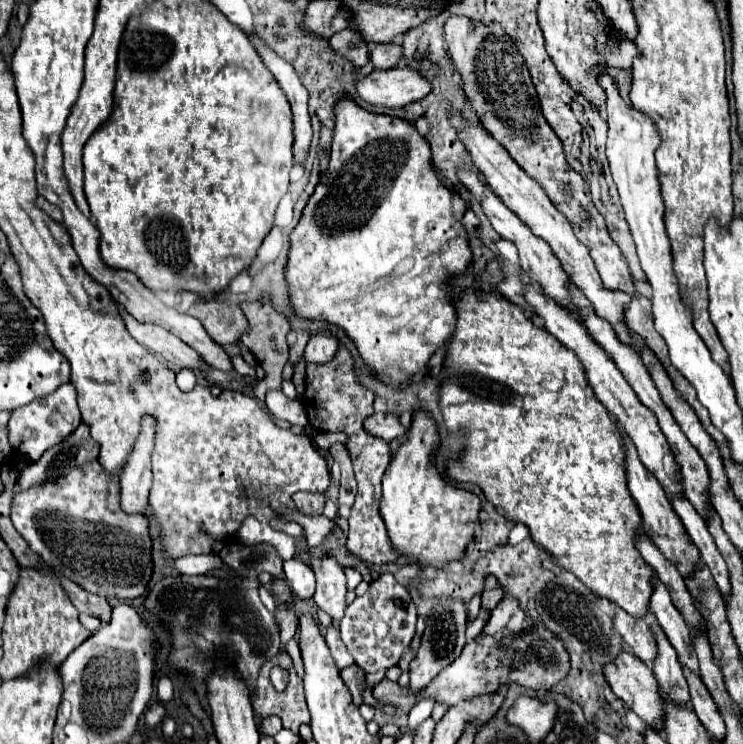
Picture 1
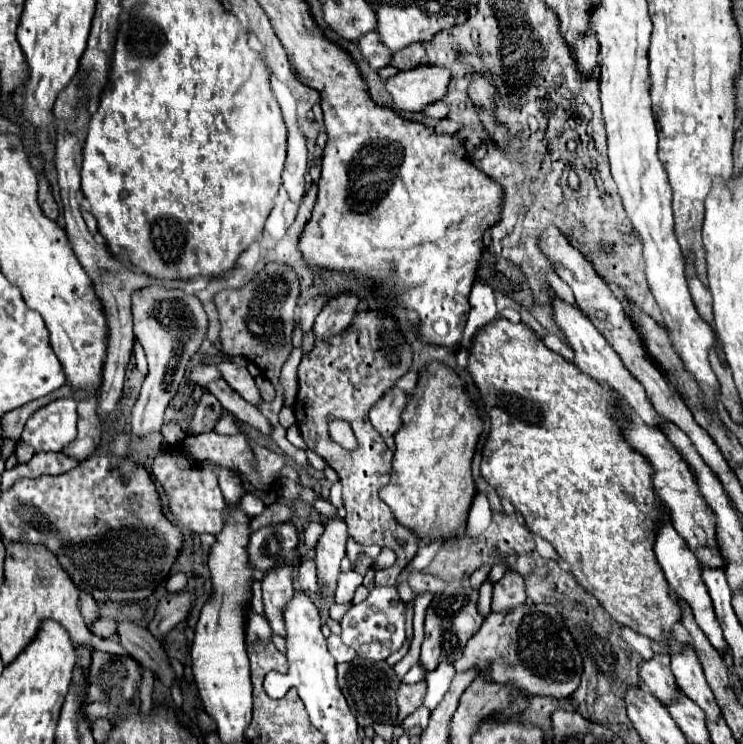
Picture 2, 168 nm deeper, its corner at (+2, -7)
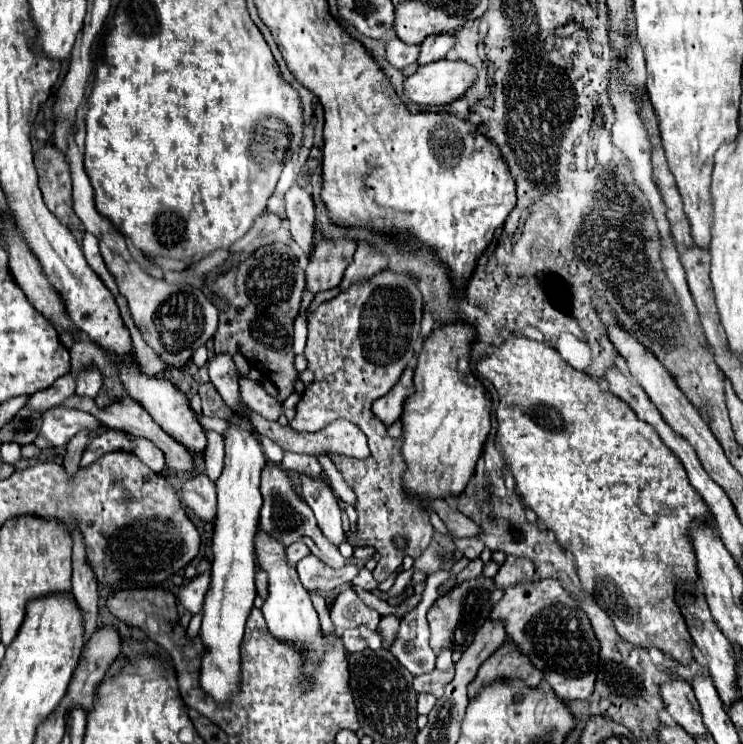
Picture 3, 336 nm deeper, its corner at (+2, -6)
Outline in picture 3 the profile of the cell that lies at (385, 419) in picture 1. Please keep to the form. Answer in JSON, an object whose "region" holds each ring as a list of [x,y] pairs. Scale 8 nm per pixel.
{"region":[[[406,368],[406,372],[402,374],[402,378],[398,380],[398,384],[382,398],[378,398],[372,404],[372,412],[378,420],[382,420],[386,426],[392,426],[400,416],[402,416],[402,406],[404,400],[412,394],[414,384],[412,384],[412,368]]]}

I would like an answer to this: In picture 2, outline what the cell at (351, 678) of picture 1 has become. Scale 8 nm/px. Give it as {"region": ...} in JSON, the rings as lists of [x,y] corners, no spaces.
{"region":[[[356,657],[350,663],[338,663],[336,669],[338,669],[338,685],[340,685],[346,701],[350,701],[350,709],[360,727],[372,727],[374,723],[400,725],[396,693],[398,693],[402,681],[394,673],[394,667],[390,667],[386,661],[374,663],[374,661]]]}

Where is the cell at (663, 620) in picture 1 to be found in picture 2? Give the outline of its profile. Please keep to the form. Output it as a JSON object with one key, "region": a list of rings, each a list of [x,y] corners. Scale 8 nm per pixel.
{"region":[[[688,645],[682,647],[680,653],[672,653],[672,673],[676,677],[676,683],[680,691],[690,697],[704,713],[708,721],[720,719],[720,707],[714,699],[712,689],[706,683],[702,665],[696,657],[696,651]]]}

